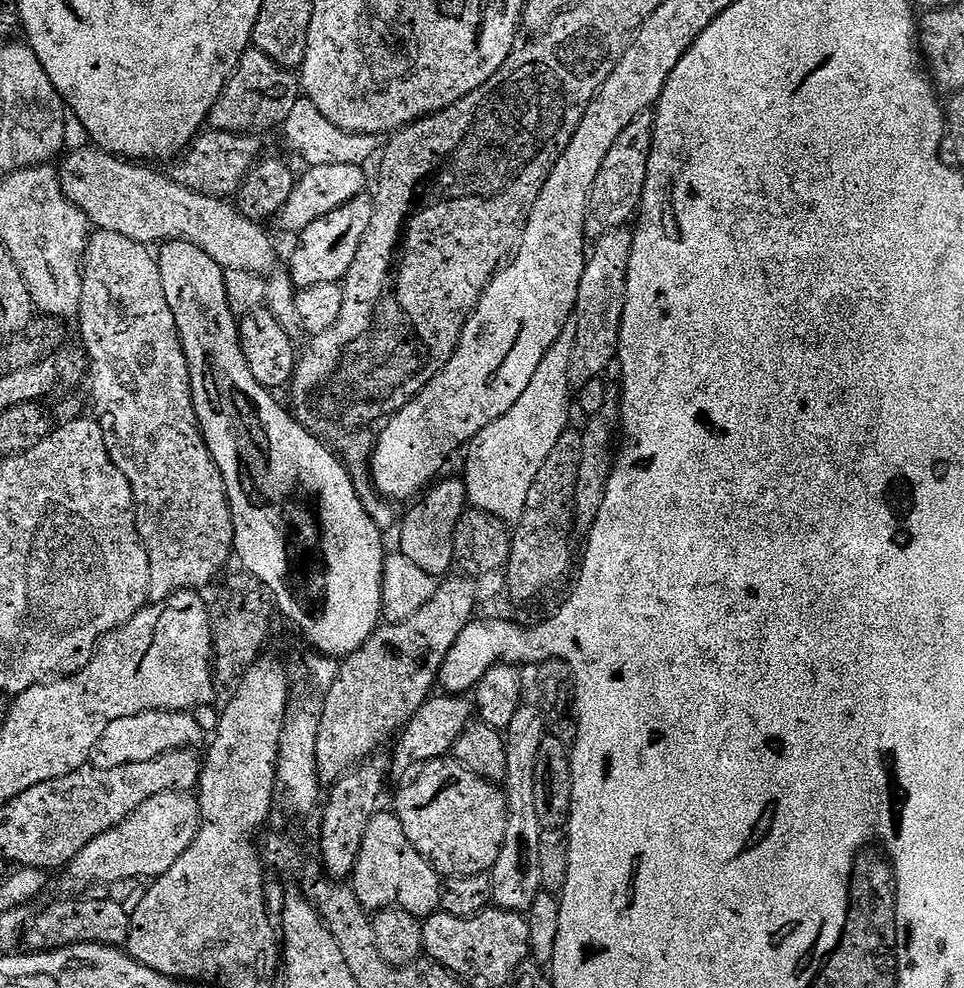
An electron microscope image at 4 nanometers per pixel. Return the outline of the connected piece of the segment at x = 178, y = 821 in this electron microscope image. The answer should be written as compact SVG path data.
M163 792L154 794L154 798L147 800L134 814L130 814L116 828L111 828L106 834L98 834L86 850L78 853L72 861L66 865L66 873L76 884L84 886L120 884L123 880L140 880L143 876L155 878L166 874L182 854L194 842L194 838L200 833L200 801L195 795L186 792Z

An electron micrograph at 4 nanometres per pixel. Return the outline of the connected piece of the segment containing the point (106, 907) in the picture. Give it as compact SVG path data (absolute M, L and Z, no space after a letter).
M109 899L60 900L46 907L25 931L24 942L32 952L48 952L76 944L106 944L123 947L128 940L131 913Z

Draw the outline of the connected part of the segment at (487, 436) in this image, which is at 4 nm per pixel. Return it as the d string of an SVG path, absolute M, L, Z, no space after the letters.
M575 313L566 318L562 331L555 339L554 346L546 352L542 362L534 372L526 391L518 398L514 406L510 408L500 419L496 419L490 426L483 428L475 438L465 447L464 473L462 479L471 507L488 516L504 516L513 519L518 515L522 499L525 497L526 488L540 466L540 462L546 462L550 451L560 441L561 435L568 430L568 418L572 414L572 387L569 382L570 354L574 348L574 339L578 334L578 318Z

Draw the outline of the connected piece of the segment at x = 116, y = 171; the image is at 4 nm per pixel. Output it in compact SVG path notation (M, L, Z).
M96 146L80 148L72 152L61 164L58 164L60 185L66 198L76 208L80 208L88 215L89 221L101 232L122 234L122 238L130 238L139 244L149 246L159 245L170 240L189 240L218 262L218 266L225 270L246 270L255 276L263 276L268 285L266 307L276 319L284 322L287 316L295 313L297 289L292 277L276 265L276 248L272 240L263 232L261 225L255 220L246 218L239 207L228 205L229 201L215 196L203 196L186 186L176 183L171 175L160 172L151 172L151 167L141 166L136 162L129 162L119 155L105 152Z

